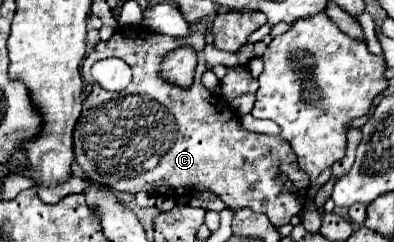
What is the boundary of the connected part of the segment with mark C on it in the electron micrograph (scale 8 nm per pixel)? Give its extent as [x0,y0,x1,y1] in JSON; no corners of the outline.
[74,16,310,226]

